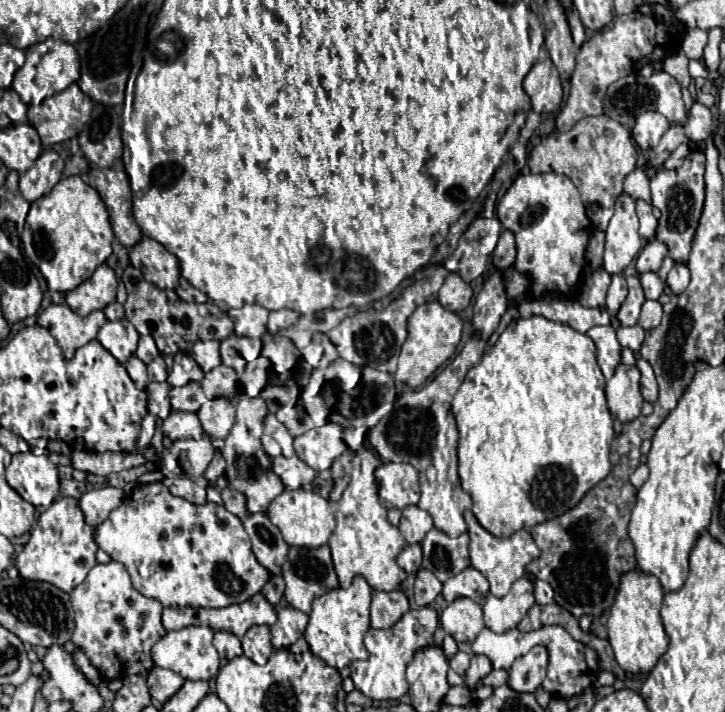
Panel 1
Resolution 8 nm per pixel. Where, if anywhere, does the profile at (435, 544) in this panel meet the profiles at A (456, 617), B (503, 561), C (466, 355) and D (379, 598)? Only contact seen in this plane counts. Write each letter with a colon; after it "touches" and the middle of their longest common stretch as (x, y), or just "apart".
A: apart
B: touches (467, 548)
C: touches (447, 534)
D: apart

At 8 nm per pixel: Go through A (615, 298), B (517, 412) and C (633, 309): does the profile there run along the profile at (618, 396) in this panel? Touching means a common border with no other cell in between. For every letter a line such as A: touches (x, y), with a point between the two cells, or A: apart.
A: apart
B: touches (606, 401)
C: apart

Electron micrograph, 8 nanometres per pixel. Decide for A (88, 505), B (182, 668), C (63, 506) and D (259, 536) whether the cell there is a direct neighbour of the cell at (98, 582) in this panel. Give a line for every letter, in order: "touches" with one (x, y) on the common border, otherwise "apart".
A: apart
B: touches (152, 646)
C: touches (84, 578)
D: apart

